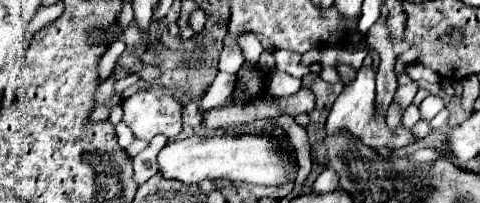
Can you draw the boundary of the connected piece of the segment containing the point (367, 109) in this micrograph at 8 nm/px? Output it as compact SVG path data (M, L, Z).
M362 65L356 71L356 77L352 83L344 87L344 91L338 95L338 99L332 105L332 113L326 121L326 131L332 133L336 129L346 129L352 135L356 135L364 145L370 147L388 147L388 149L400 149L416 143L416 137L412 135L410 127L400 125L398 129L390 129L386 125L386 117L378 113L376 107L376 69L374 65Z

